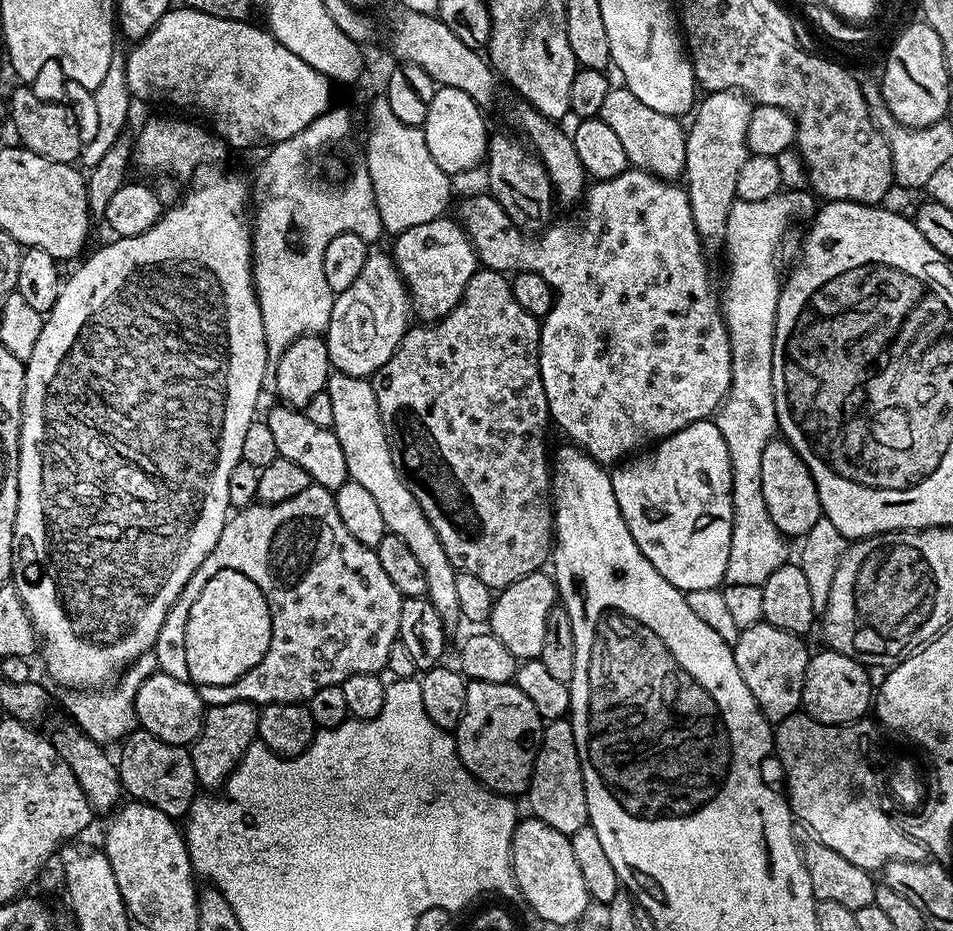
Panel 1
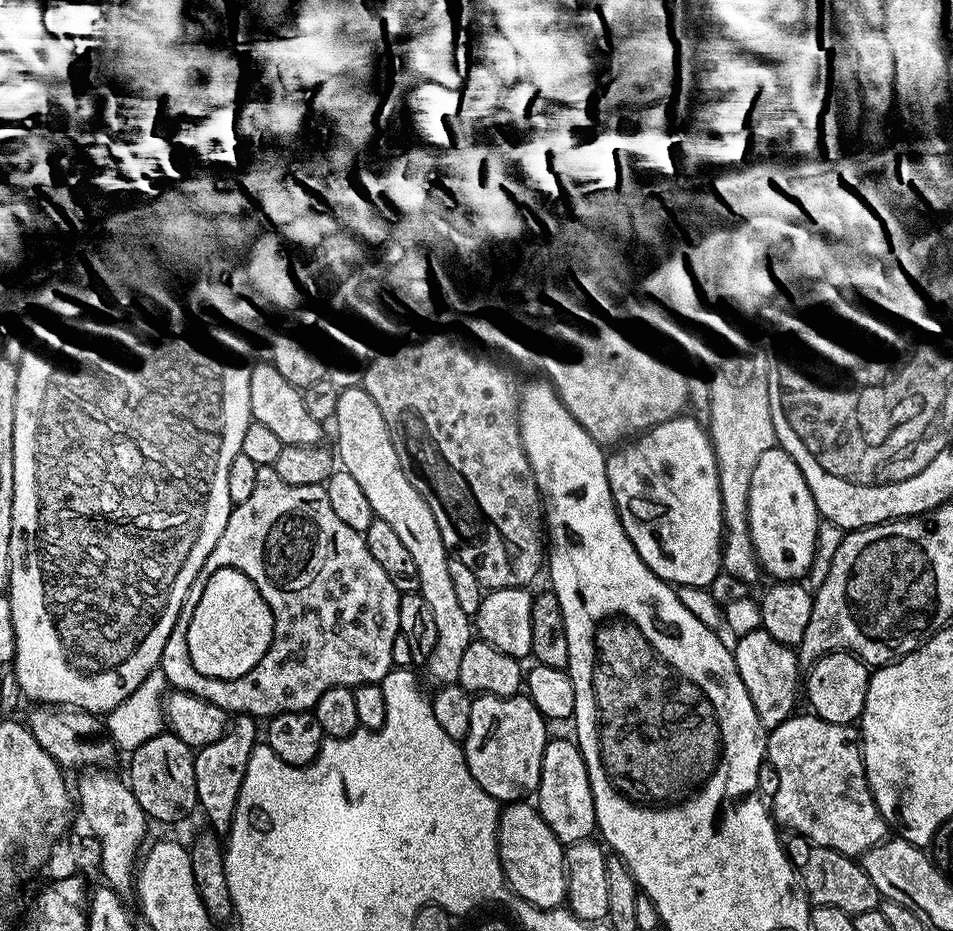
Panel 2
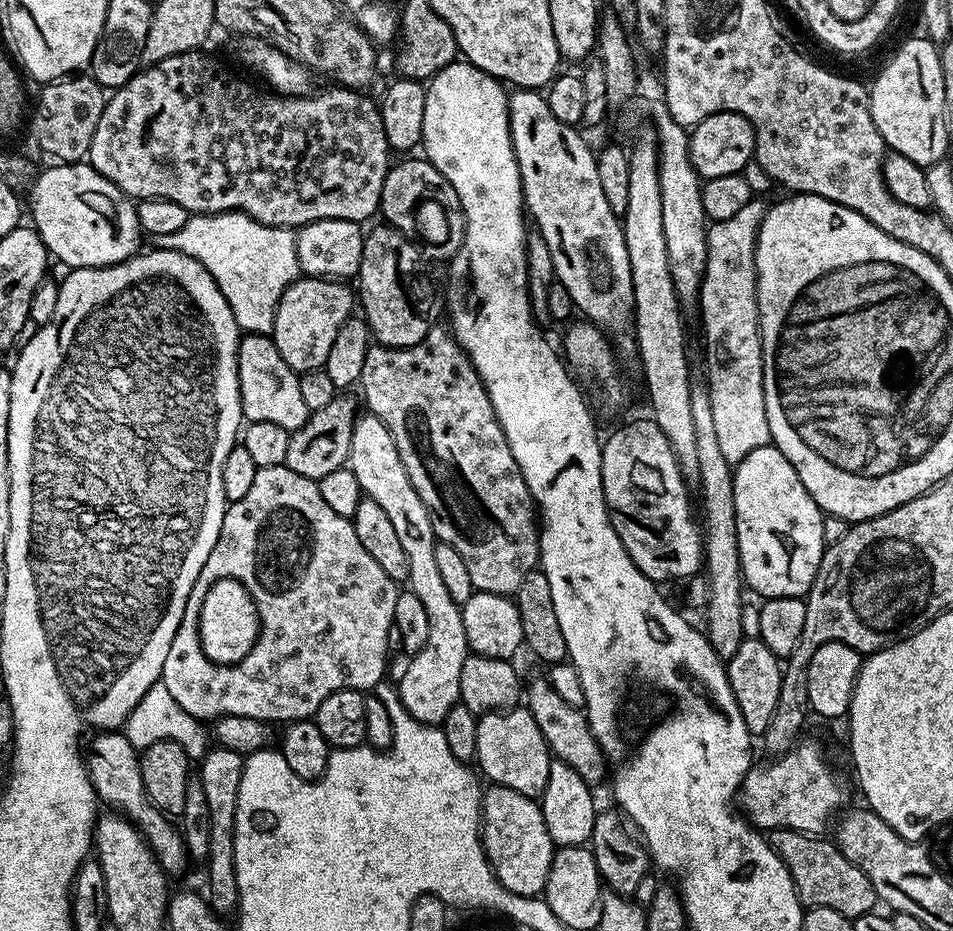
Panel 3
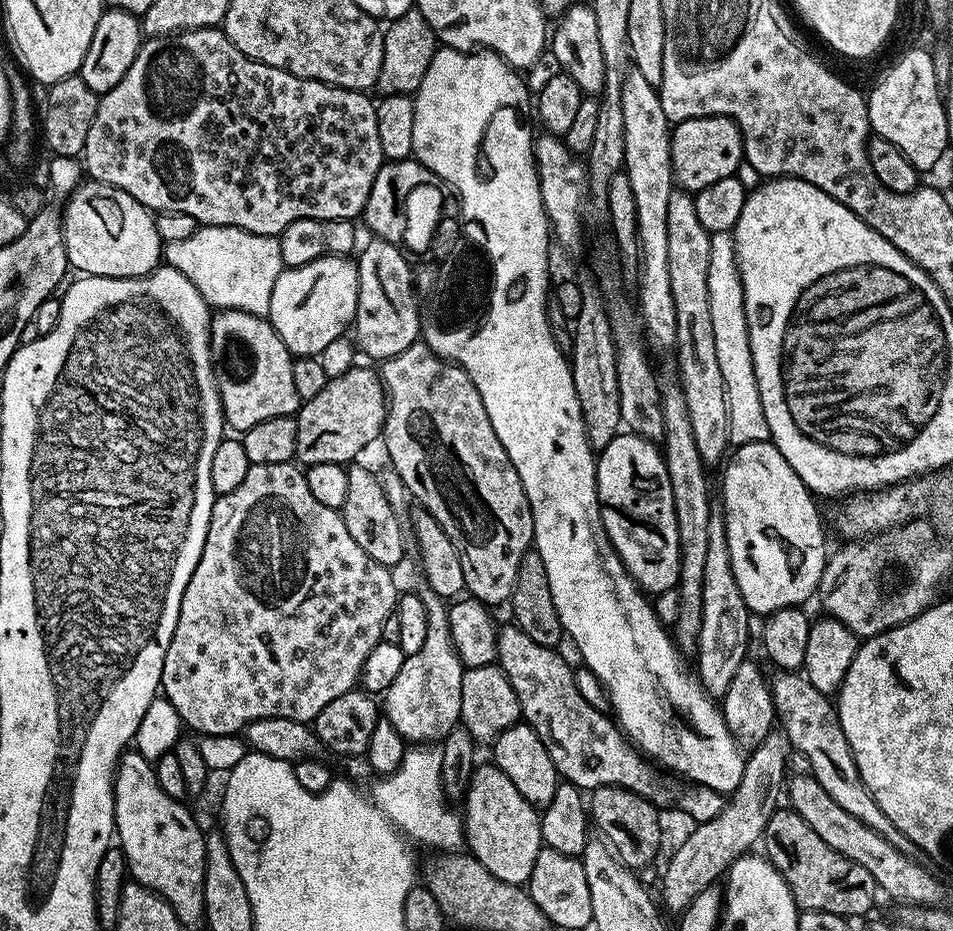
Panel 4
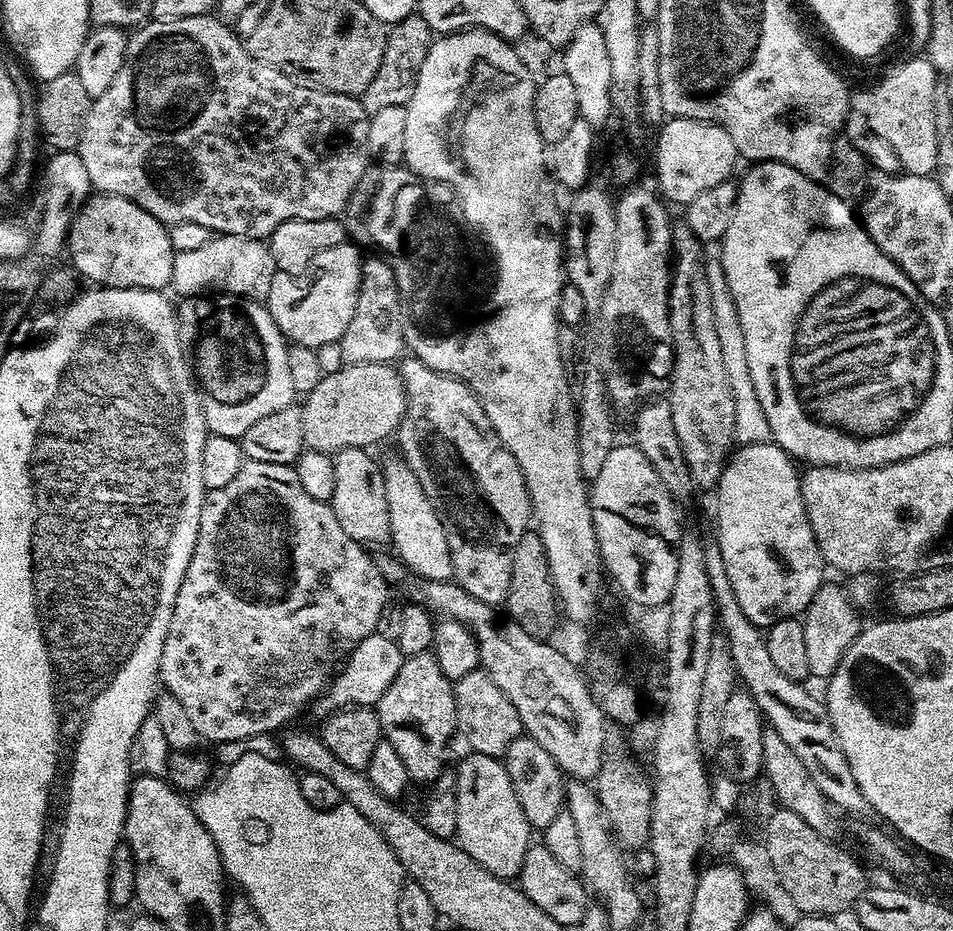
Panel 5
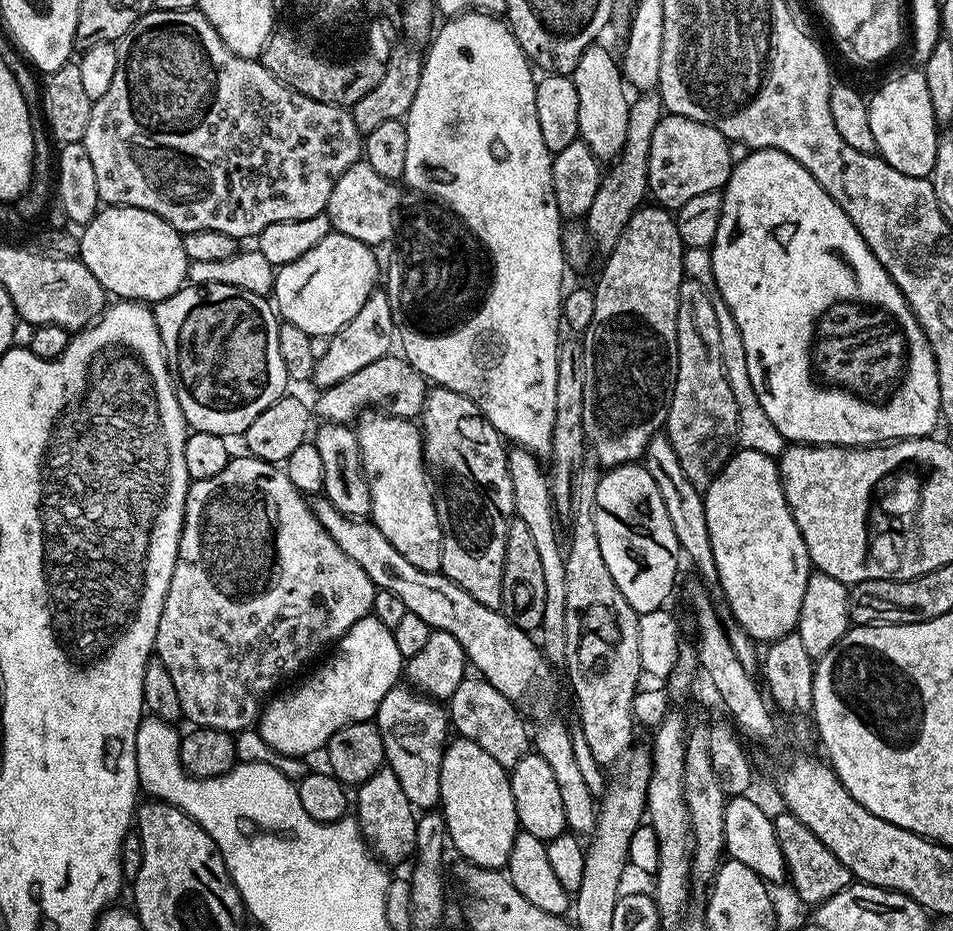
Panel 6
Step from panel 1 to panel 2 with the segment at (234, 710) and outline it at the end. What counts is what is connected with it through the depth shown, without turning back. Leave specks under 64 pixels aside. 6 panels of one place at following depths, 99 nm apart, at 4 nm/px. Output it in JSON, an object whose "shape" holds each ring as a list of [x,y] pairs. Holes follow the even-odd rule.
{"shape":[[[233,715],[222,738],[196,752],[194,783],[198,785],[198,808],[201,813],[204,811],[205,818],[212,823],[209,824],[211,831],[217,834],[227,833],[232,827],[238,794],[242,790],[242,778],[246,778],[250,754],[258,743],[256,724],[257,721],[251,716]]]}

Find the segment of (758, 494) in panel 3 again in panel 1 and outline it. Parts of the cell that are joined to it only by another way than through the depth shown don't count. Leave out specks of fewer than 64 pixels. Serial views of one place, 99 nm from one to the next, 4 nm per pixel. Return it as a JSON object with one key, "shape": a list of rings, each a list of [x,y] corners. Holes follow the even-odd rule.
{"shape":[[[773,438],[766,446],[766,454],[762,454],[762,494],[766,498],[770,518],[774,518],[774,522],[780,527],[781,532],[789,538],[803,537],[822,515],[818,490],[810,470],[802,462],[798,453],[788,445],[788,441],[783,438]]]}

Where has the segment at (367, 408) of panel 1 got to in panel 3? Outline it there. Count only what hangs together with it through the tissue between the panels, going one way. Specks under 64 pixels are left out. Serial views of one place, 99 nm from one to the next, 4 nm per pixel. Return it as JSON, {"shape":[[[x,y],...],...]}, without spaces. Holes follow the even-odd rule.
{"shape":[[[364,414],[357,419],[347,467],[352,469],[354,478],[358,478],[361,493],[386,510],[386,518],[390,518],[402,542],[402,550],[406,550],[406,558],[410,558],[410,574],[406,584],[411,592],[418,594],[426,609],[430,635],[426,638],[426,646],[422,646],[422,650],[407,661],[408,665],[398,679],[398,691],[402,706],[419,724],[439,726],[446,714],[460,703],[462,662],[466,662],[470,649],[466,642],[466,626],[462,626],[461,605],[450,598],[446,582],[442,582],[442,574],[438,571],[438,562],[434,559],[438,541],[430,514],[406,474],[406,466],[402,466],[402,458],[398,454],[398,446],[394,446],[390,430],[386,430],[377,416]]]}

